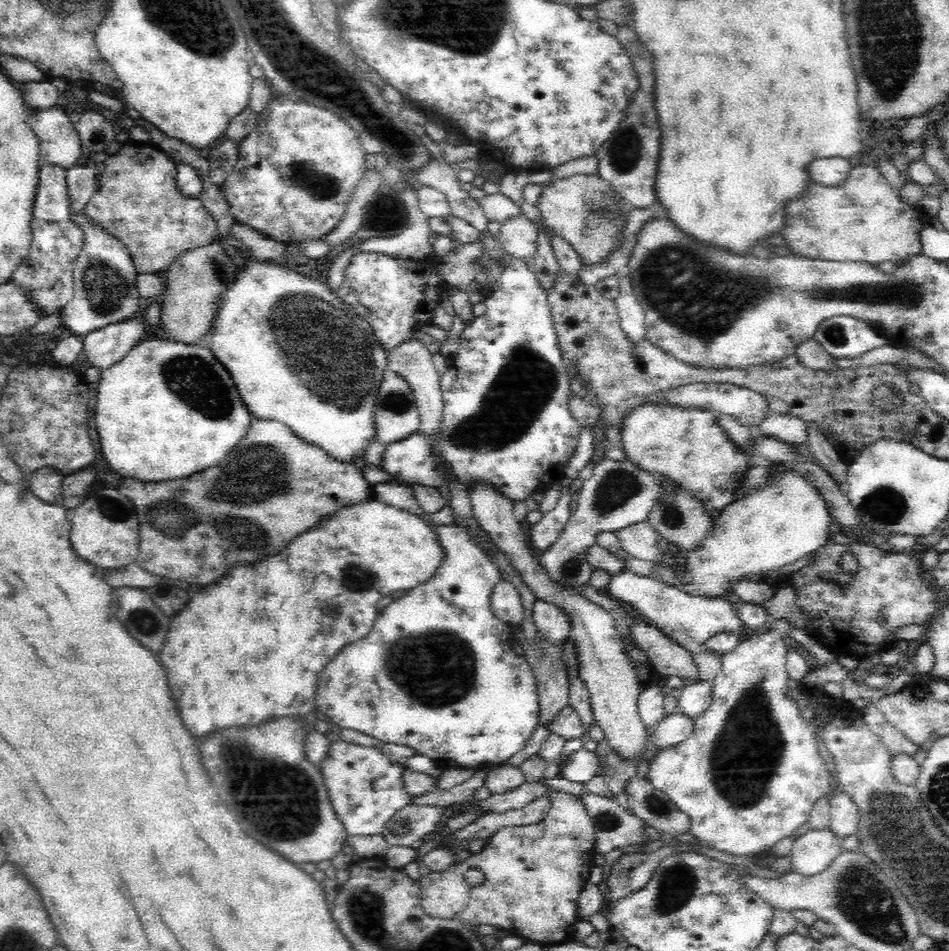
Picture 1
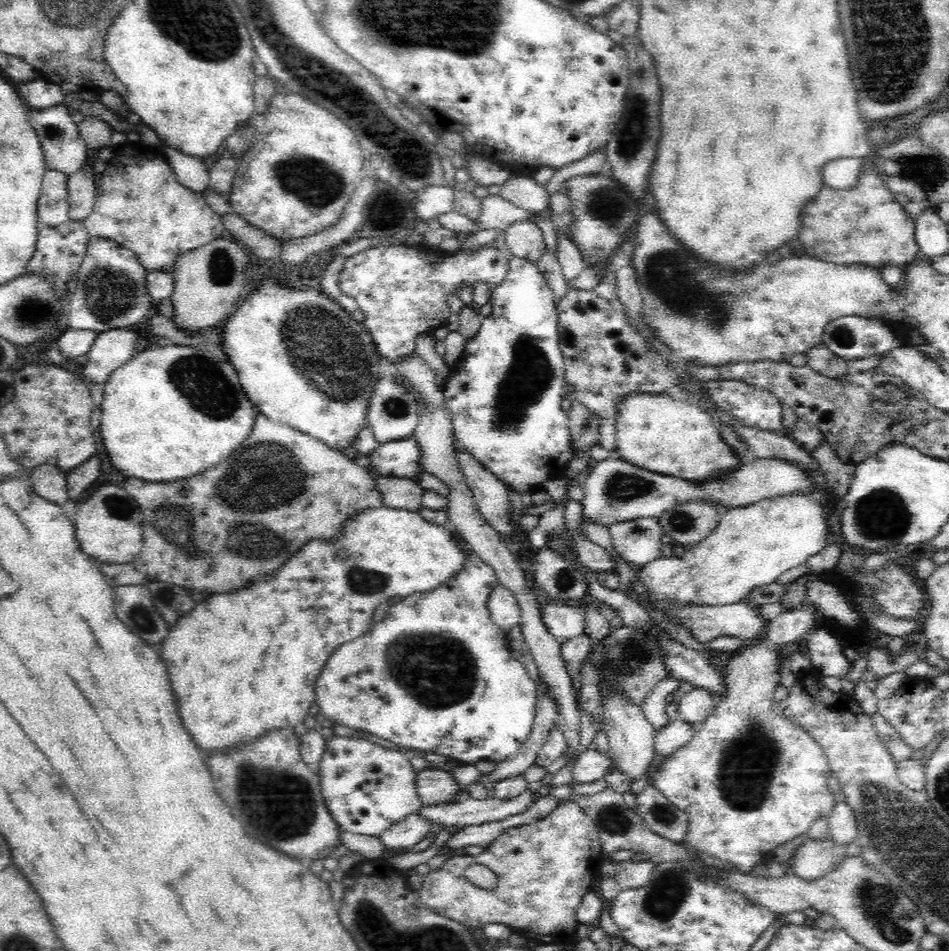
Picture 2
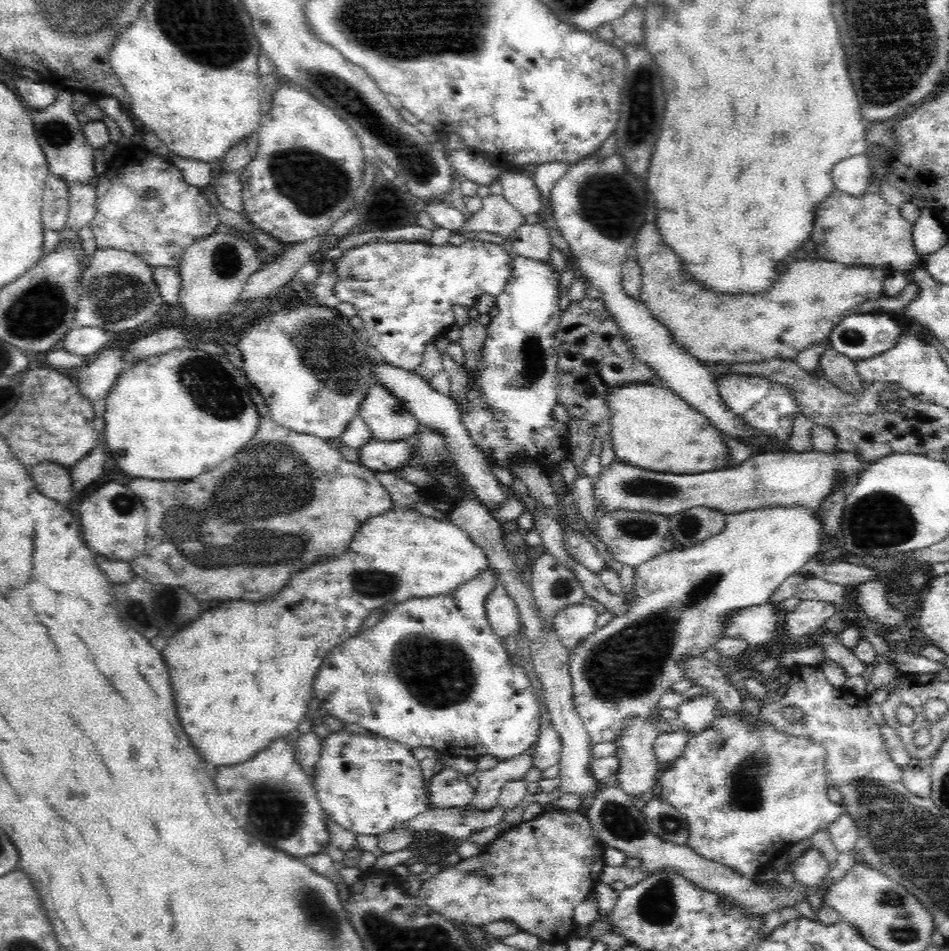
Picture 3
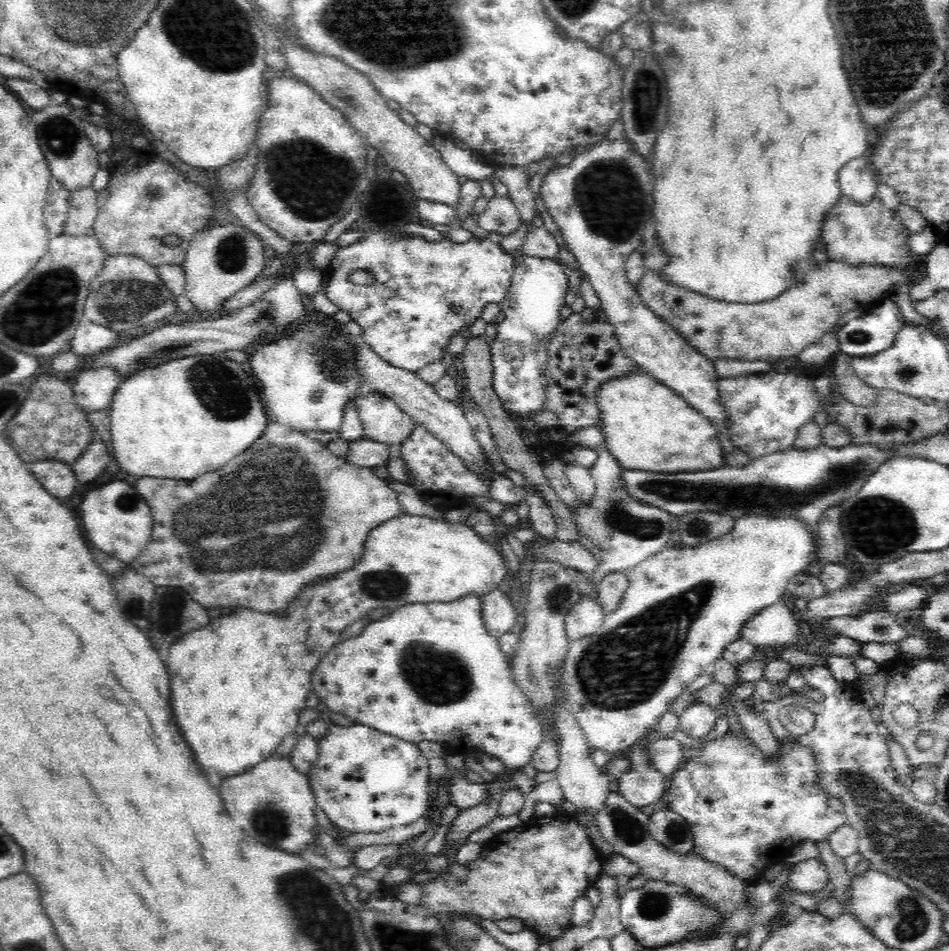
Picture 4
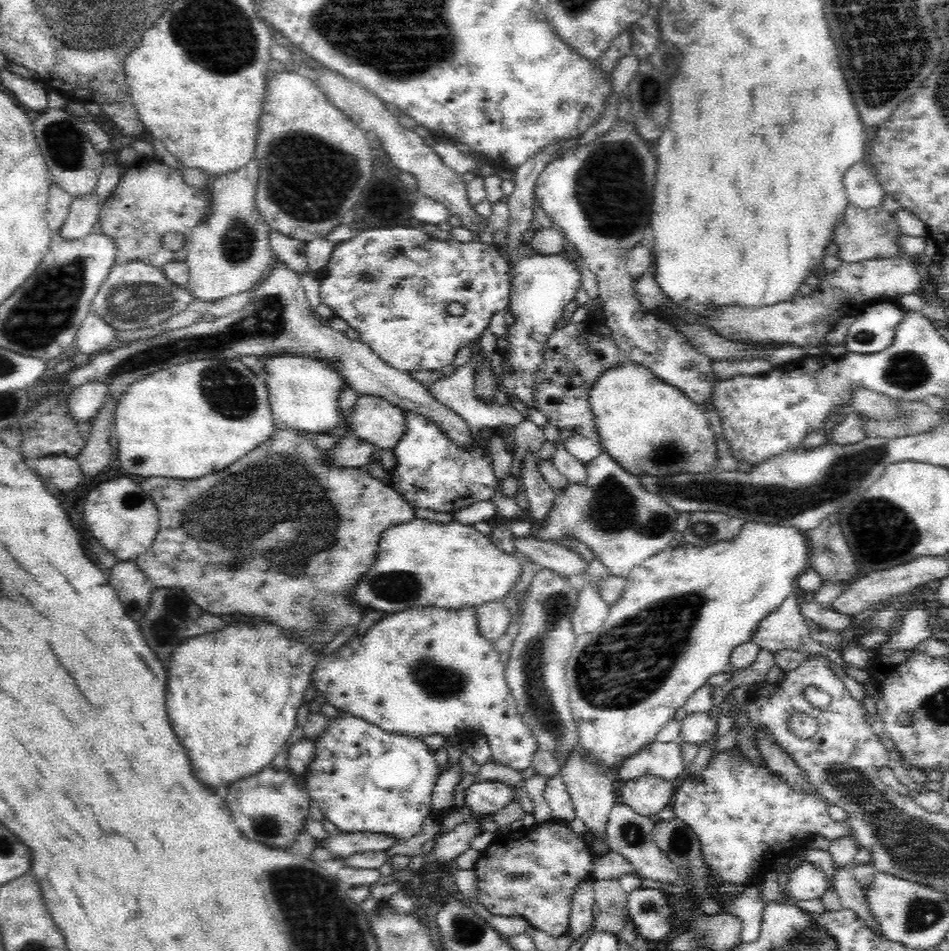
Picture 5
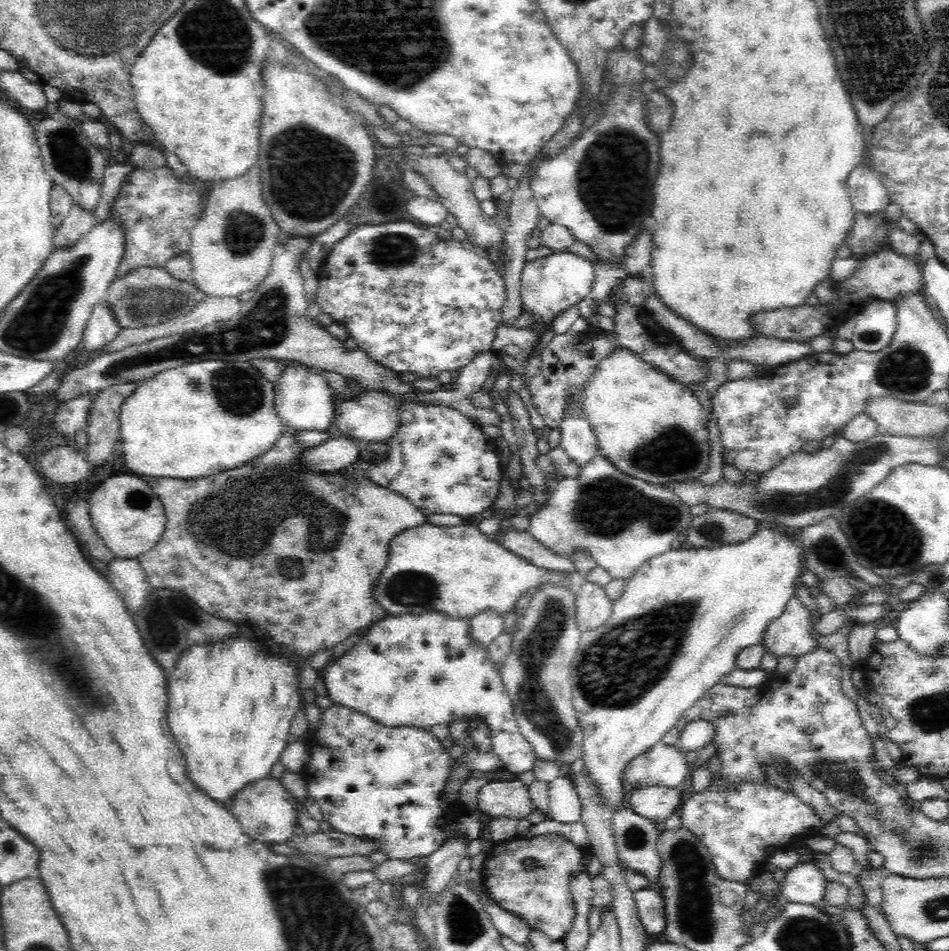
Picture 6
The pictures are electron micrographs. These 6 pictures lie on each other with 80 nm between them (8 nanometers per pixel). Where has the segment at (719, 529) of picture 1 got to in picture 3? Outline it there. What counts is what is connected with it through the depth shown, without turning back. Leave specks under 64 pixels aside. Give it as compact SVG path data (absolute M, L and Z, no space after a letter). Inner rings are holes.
M788 506L782 508L760 508L760 510L746 510L746 512L738 512L736 514L726 515L726 524L724 530L720 530L720 534L712 536L698 544L684 547L683 549L672 549L660 552L658 556L652 558L648 562L644 562L635 567L635 577L633 582L633 597L627 598L629 602L628 610L625 613L615 614L606 625L587 636L583 641L580 641L569 653L569 673L573 680L573 695L574 705L576 705L577 713L585 724L585 729L590 735L591 742L595 745L598 742L616 742L620 734L624 734L626 728L626 720L628 718L641 718L642 720L653 719L658 715L659 703L662 701L664 694L672 692L672 686L678 680L686 679L686 669L684 669L684 658L692 658L692 656L702 656L706 650L714 648L716 642L720 638L724 638L724 620L728 616L732 616L734 612L748 608L748 606L758 606L760 604L768 604L770 596L778 590L778 586L794 573L797 573L800 568L803 568L810 560L815 559L820 552L822 546L823 528L820 519L816 512L812 512L809 508L803 506Z

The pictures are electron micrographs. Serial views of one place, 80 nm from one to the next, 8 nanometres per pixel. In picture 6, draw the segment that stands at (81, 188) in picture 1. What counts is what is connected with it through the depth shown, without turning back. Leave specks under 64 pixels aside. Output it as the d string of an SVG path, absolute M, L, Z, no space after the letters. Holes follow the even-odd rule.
M74 205L69 216L55 229L53 243L55 248L72 246L97 224L94 214Z

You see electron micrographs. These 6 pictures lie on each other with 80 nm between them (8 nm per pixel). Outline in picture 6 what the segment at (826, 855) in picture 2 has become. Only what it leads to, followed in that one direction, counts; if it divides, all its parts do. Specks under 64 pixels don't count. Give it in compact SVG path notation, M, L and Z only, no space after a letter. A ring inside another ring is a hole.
M813 860L799 862L780 881L781 901L817 905L824 899L827 880Z

